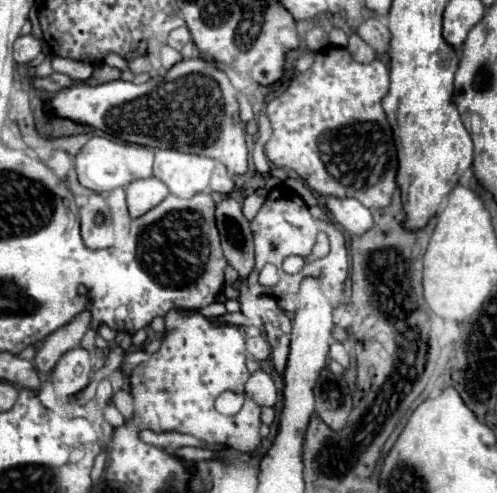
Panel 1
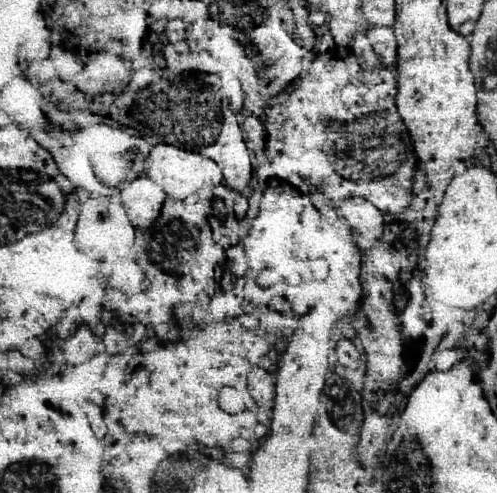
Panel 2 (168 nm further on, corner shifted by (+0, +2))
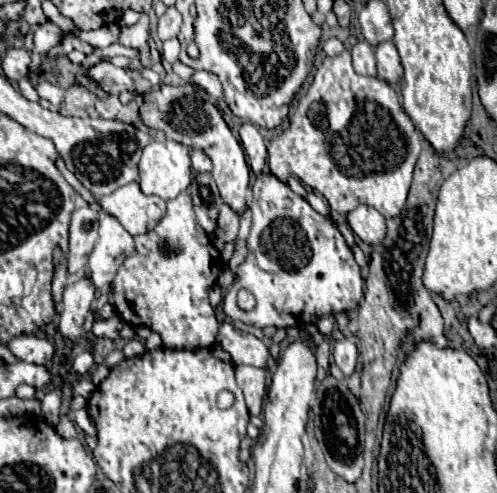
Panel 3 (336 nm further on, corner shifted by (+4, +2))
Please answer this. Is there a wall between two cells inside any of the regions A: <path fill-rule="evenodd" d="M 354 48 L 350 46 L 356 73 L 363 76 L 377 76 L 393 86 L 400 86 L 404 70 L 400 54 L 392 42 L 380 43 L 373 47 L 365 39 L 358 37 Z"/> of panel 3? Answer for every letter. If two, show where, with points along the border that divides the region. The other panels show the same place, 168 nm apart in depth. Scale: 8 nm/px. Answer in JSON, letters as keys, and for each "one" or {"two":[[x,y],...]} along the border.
{"A":{"two":[[375,47],[374,55],[377,75]]}}

